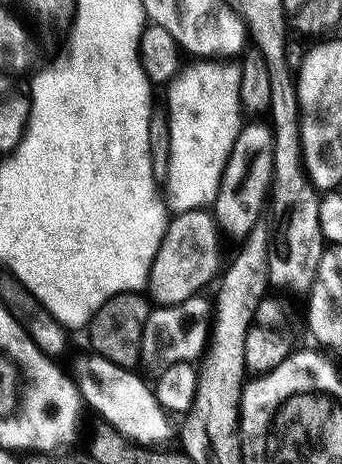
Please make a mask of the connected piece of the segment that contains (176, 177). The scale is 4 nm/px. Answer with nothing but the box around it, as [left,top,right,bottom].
[165,59,245,214]

